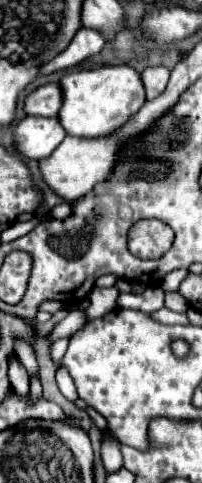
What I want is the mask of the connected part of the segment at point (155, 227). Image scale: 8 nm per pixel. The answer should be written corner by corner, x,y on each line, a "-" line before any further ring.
155,218
136,222
128,232
128,249
139,258
159,258
173,244
173,230

